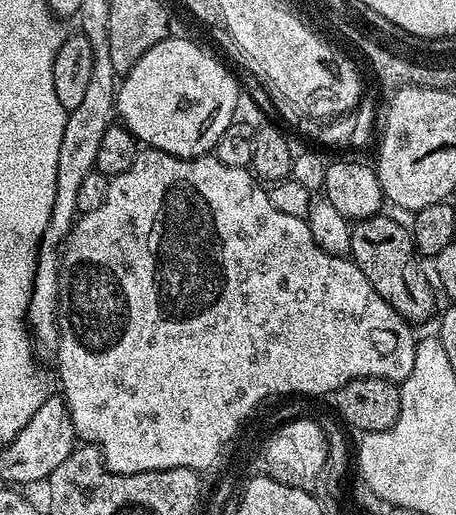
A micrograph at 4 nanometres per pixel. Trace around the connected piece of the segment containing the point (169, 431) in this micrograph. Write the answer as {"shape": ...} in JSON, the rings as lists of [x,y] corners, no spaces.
{"shape":[[[142,148],[137,154],[135,163],[131,163],[131,167],[127,167],[127,171],[123,171],[118,177],[109,181],[107,195],[103,199],[103,203],[99,207],[95,207],[95,211],[82,213],[78,216],[63,248],[60,250],[60,255],[61,272],[57,274],[59,300],[55,306],[57,319],[55,358],[57,357],[57,377],[61,380],[59,393],[65,399],[65,405],[71,415],[73,430],[77,432],[78,438],[84,444],[95,445],[101,450],[101,458],[105,461],[106,470],[111,473],[155,473],[159,469],[197,470],[200,466],[209,465],[209,462],[213,461],[213,454],[217,453],[218,446],[221,446],[221,443],[233,433],[234,426],[237,426],[239,421],[248,422],[251,417],[249,412],[260,401],[265,401],[268,397],[277,397],[280,393],[326,393],[326,395],[332,395],[344,387],[348,381],[354,381],[356,377],[382,377],[388,381],[400,383],[407,379],[407,375],[411,375],[411,367],[415,367],[417,341],[415,336],[413,337],[412,331],[409,330],[412,329],[410,322],[399,316],[395,307],[391,307],[391,303],[387,303],[387,299],[383,299],[383,295],[379,295],[379,291],[375,291],[375,287],[371,287],[367,275],[363,275],[363,271],[359,271],[355,262],[348,256],[333,257],[327,251],[323,251],[323,247],[319,247],[319,243],[315,243],[315,239],[311,239],[308,220],[278,211],[271,204],[266,186],[258,181],[249,169],[227,167],[213,155],[191,158],[176,157],[175,155],[167,155],[158,149]]]}

